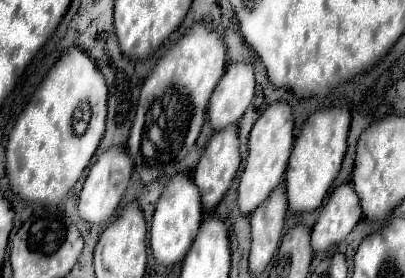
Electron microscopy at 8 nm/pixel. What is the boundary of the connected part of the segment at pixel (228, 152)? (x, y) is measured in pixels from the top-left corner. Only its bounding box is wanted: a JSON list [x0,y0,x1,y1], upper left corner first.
[193,125,241,209]

